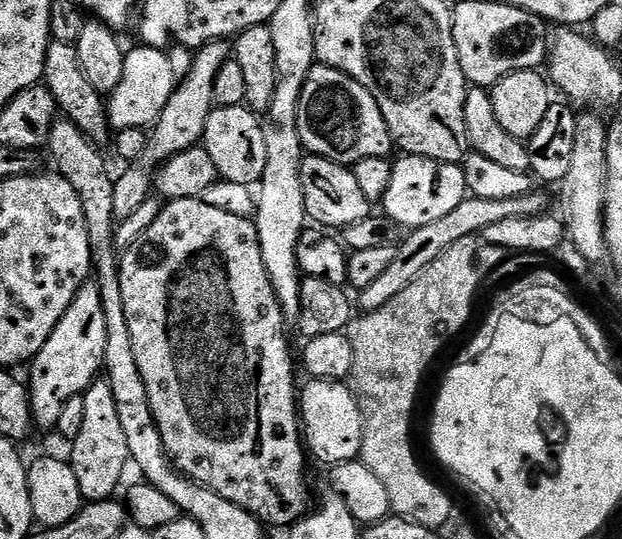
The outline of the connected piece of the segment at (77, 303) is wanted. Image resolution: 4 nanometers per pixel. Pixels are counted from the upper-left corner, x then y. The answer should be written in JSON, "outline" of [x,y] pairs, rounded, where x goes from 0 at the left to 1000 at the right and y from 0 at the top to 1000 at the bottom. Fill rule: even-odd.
{"outline":[[[141,525],[130,532],[130,540],[124,540],[111,577],[105,577],[98,599],[92,599],[85,622],[79,622],[79,636],[72,636],[72,644],[66,644],[63,657],[48,672],[50,777],[61,794],[64,788],[69,796],[87,798],[95,787],[105,748],[140,727],[167,683],[170,642],[172,609],[162,540],[158,527]]]}

